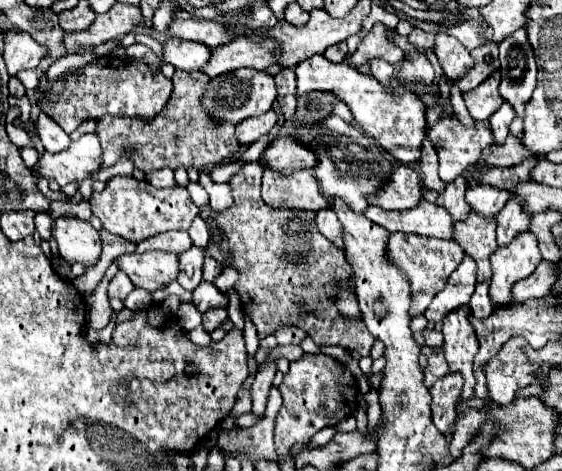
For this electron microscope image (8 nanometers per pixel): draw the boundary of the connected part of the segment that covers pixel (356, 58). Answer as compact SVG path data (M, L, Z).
M374 24L374 28L360 42L358 50L350 56L348 64L362 66L362 64L370 64L370 60L374 60L374 58L382 58L390 64L400 64L400 48L392 48L392 44L388 44L388 36L384 36L384 32L388 32L388 28L384 24Z

